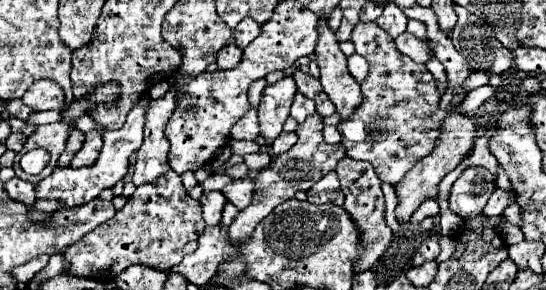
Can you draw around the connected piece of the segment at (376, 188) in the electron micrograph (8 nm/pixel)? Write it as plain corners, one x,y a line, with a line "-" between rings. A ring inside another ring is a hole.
352,157
340,159
336,165
336,173
342,183
342,191
346,195
344,209
350,213
356,225
360,225
360,237
364,237
364,249
360,249
360,261
356,263
356,271
364,271
364,269
370,269
378,261
378,257
386,251
392,239
392,231
384,221
384,195
380,189
382,181
376,169
372,169
372,163
356,161

